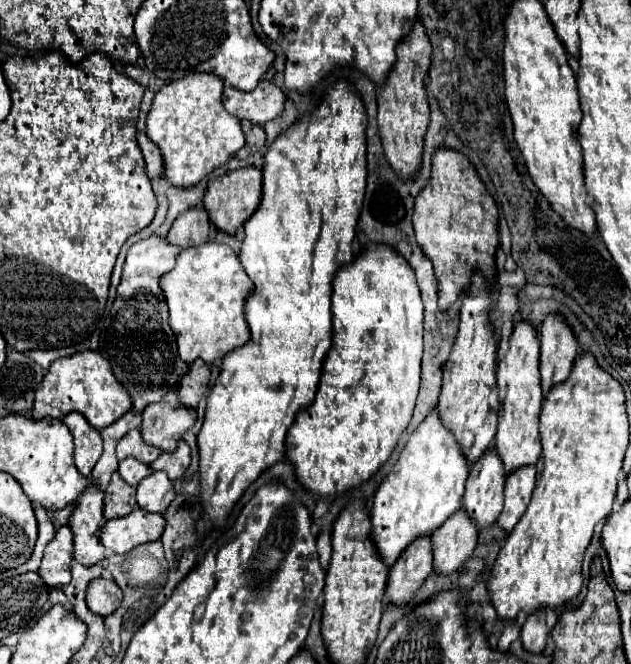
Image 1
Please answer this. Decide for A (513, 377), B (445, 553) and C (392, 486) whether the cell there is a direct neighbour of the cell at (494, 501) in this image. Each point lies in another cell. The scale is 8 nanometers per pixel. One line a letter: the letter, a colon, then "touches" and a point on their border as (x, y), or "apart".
A: touches (501, 457)
B: touches (470, 516)
C: touches (465, 484)

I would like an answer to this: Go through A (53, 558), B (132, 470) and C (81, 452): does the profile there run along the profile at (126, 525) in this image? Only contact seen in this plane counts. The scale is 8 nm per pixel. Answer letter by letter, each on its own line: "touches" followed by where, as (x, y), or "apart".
A: apart
B: apart
C: apart

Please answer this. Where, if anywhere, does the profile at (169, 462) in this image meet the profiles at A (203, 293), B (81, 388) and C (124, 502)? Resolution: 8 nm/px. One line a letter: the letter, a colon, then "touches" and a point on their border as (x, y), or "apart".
A: apart
B: apart
C: apart

